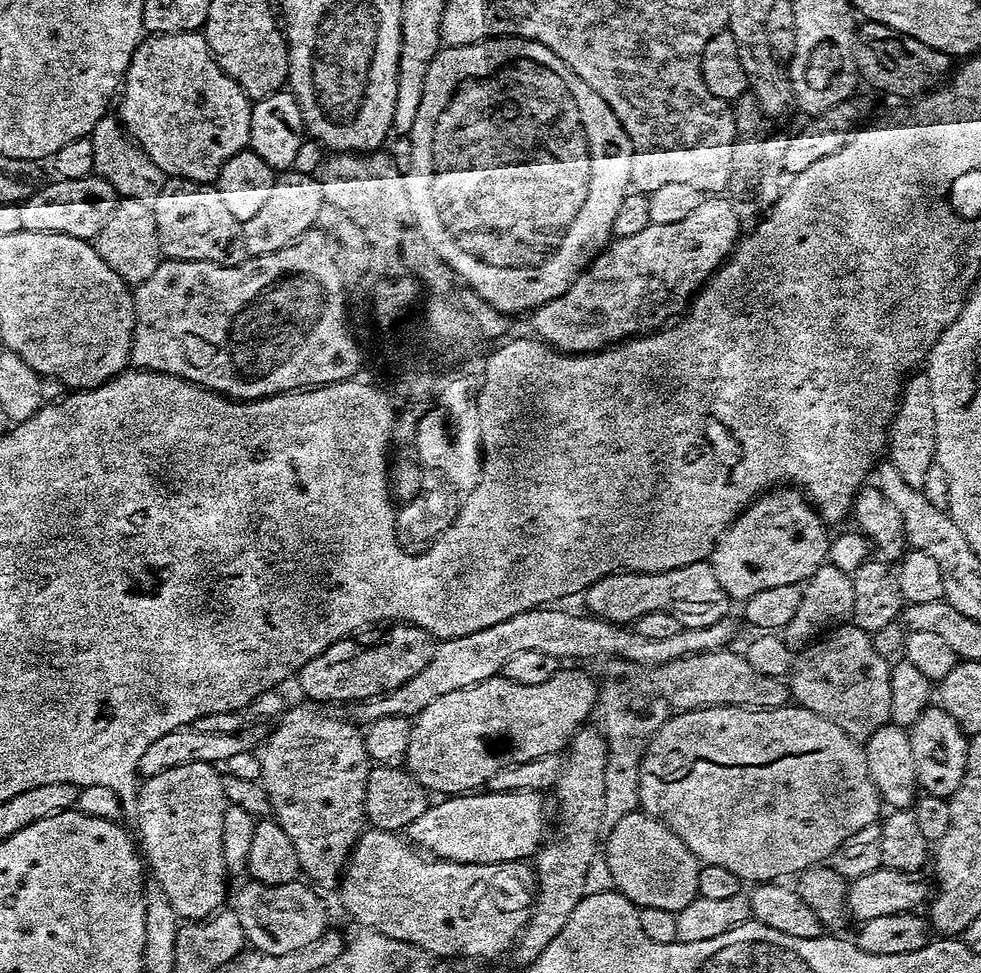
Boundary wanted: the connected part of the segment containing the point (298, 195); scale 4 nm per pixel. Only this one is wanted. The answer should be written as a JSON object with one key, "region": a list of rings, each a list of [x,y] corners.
{"region":[[[292,170],[281,175],[277,179],[274,190],[270,190],[266,202],[259,208],[258,214],[254,214],[254,218],[243,221],[240,229],[243,251],[249,257],[265,256],[290,246],[302,234],[313,231],[315,224],[312,223],[319,218],[320,211],[325,208],[322,186],[312,174]]]}

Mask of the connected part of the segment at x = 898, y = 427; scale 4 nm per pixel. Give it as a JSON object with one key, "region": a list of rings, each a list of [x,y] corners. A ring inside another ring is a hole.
{"region":[[[912,374],[904,381],[898,407],[886,433],[886,456],[898,470],[898,474],[914,487],[923,489],[926,470],[934,462],[936,454],[936,423],[934,422],[934,398],[927,375]]]}

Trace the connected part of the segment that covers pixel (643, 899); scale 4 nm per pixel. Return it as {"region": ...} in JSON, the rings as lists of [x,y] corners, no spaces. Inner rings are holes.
{"region":[[[643,810],[626,814],[607,833],[608,853],[613,885],[637,909],[657,907],[672,913],[681,912],[698,895],[698,874],[701,863],[664,823]]]}

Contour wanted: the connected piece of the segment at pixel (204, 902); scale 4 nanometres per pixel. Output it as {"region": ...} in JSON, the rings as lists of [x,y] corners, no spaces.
{"region":[[[194,762],[166,769],[147,777],[138,788],[134,811],[140,815],[138,844],[151,879],[160,885],[177,917],[184,922],[201,922],[225,907],[229,877],[225,872],[222,848],[223,814],[226,807],[221,773],[213,764]]]}

